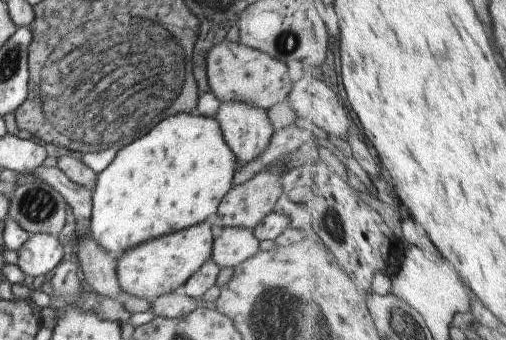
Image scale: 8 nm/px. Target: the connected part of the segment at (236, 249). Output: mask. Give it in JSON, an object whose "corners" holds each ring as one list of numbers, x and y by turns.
{"corners":[[224,227,215,232,210,258,219,268,236,269,246,259,254,257,258,240,252,230,242,227]]}

